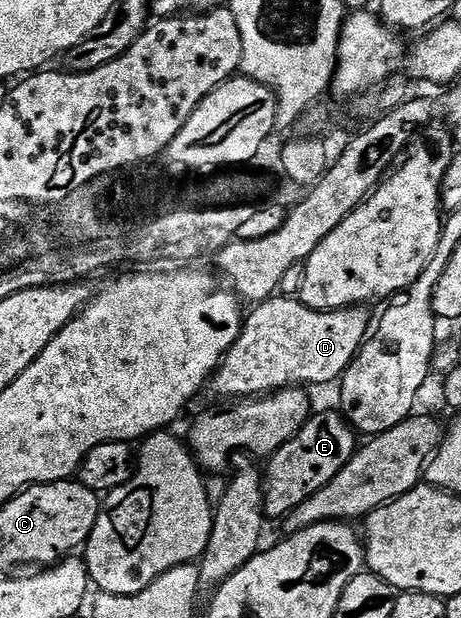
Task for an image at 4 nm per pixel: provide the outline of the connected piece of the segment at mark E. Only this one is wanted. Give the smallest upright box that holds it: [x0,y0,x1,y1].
[263,410,357,520]

